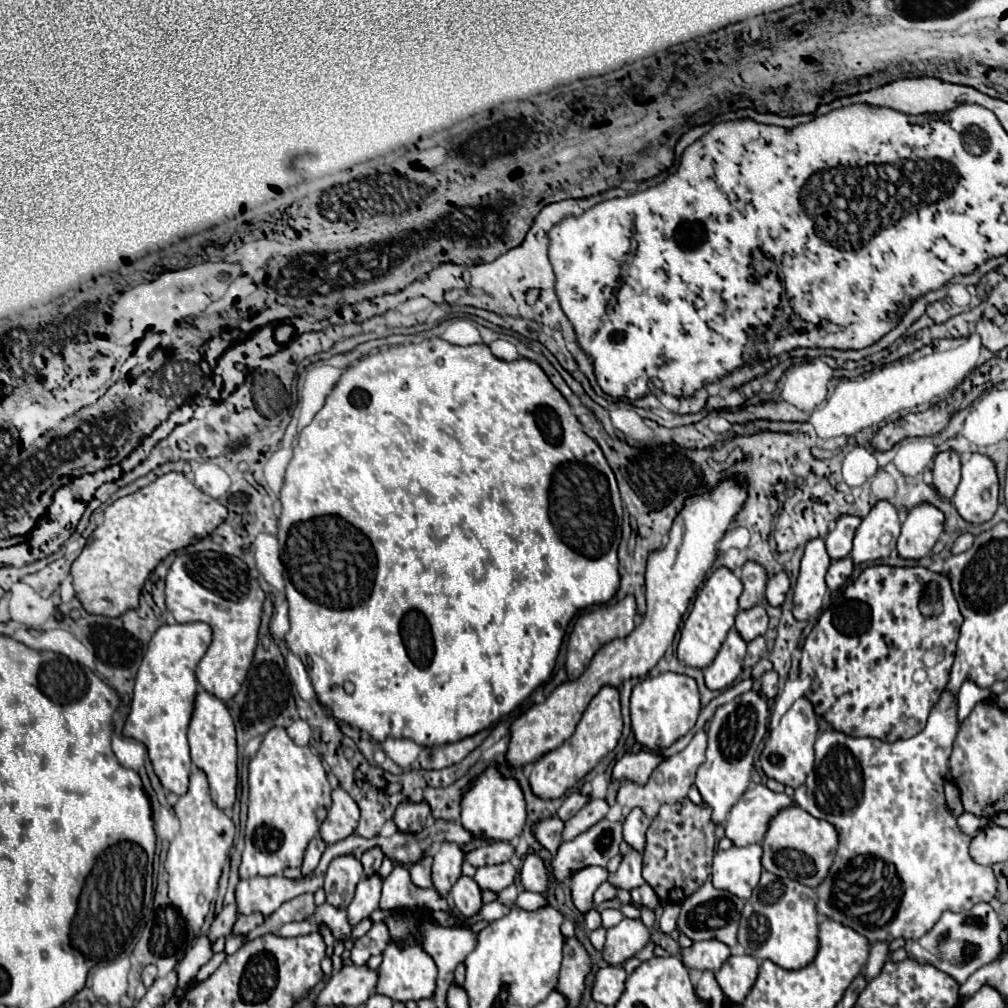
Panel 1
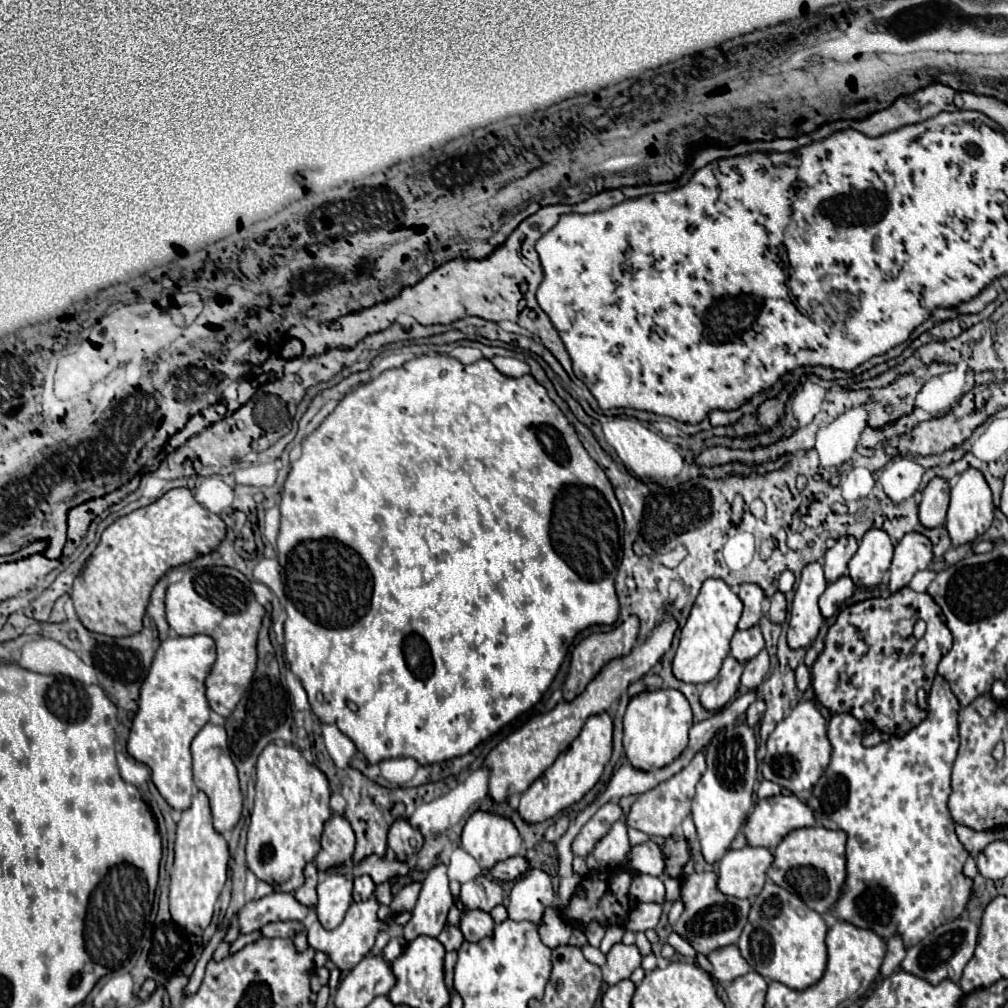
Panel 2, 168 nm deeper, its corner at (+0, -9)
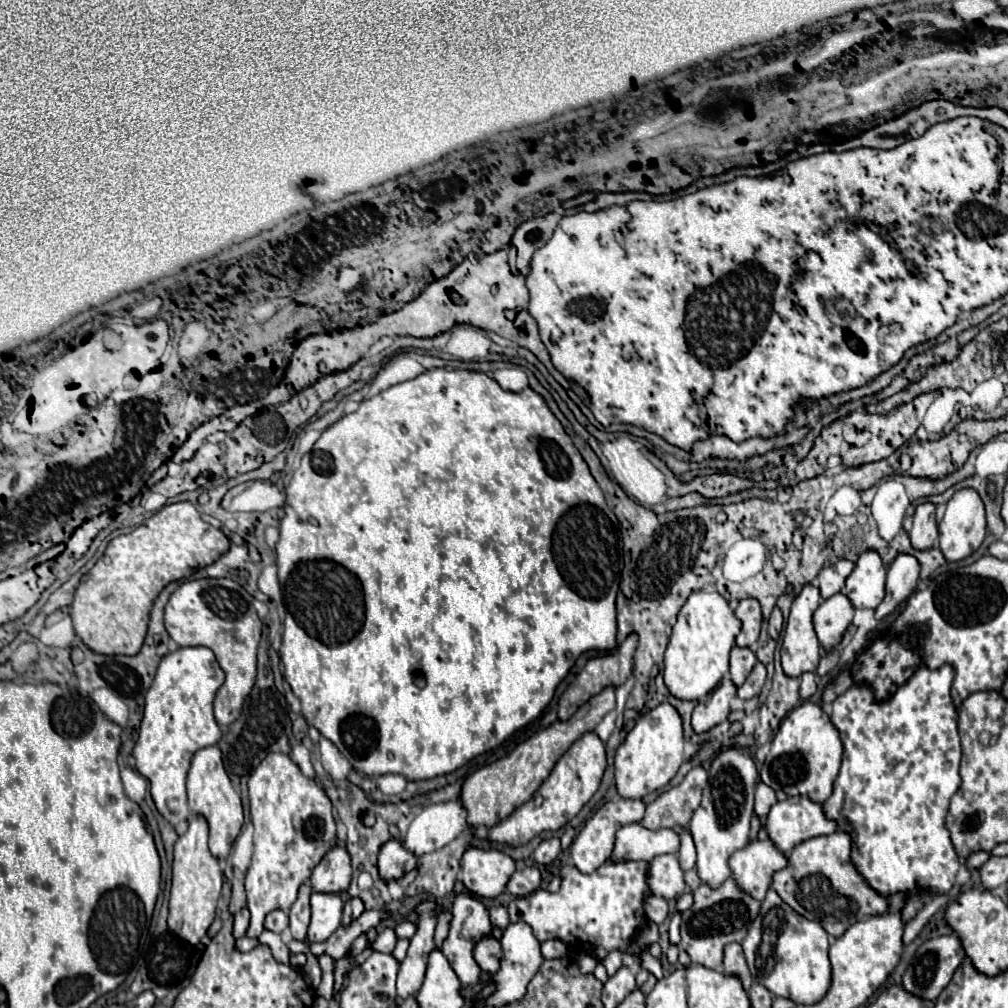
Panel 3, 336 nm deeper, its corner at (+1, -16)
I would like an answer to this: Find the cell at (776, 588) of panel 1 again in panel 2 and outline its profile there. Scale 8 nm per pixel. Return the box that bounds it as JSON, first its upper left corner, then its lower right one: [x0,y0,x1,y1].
[769,591,787,623]

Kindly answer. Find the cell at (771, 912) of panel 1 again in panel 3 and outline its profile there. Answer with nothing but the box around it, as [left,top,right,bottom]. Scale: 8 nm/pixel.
[742,888,832,1004]

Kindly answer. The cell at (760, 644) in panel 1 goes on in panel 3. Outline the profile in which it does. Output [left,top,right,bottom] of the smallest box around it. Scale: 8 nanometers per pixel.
[738,662,766,700]

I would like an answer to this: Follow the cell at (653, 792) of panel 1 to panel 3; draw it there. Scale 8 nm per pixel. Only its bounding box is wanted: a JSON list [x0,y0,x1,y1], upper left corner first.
[640,766,708,830]

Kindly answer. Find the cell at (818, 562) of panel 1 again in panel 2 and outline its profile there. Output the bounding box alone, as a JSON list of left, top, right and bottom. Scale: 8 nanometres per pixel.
[787,561,827,647]

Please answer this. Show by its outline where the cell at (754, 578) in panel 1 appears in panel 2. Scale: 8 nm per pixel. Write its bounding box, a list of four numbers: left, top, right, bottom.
[739,583,765,629]

